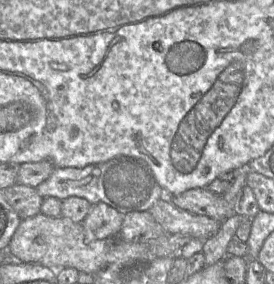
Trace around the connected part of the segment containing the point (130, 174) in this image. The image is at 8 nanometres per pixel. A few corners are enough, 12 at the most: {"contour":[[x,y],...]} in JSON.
{"contour":[[117,156],[55,168],[44,199],[81,197],[123,215],[165,197],[149,164]]}

